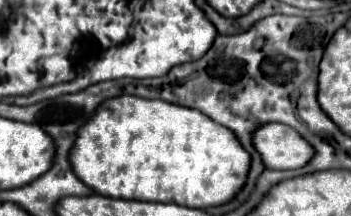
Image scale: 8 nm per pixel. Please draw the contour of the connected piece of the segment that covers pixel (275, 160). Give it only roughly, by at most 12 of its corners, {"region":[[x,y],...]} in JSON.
{"region":[[259,127],[253,143],[267,169],[301,169],[315,157],[295,129]]}

